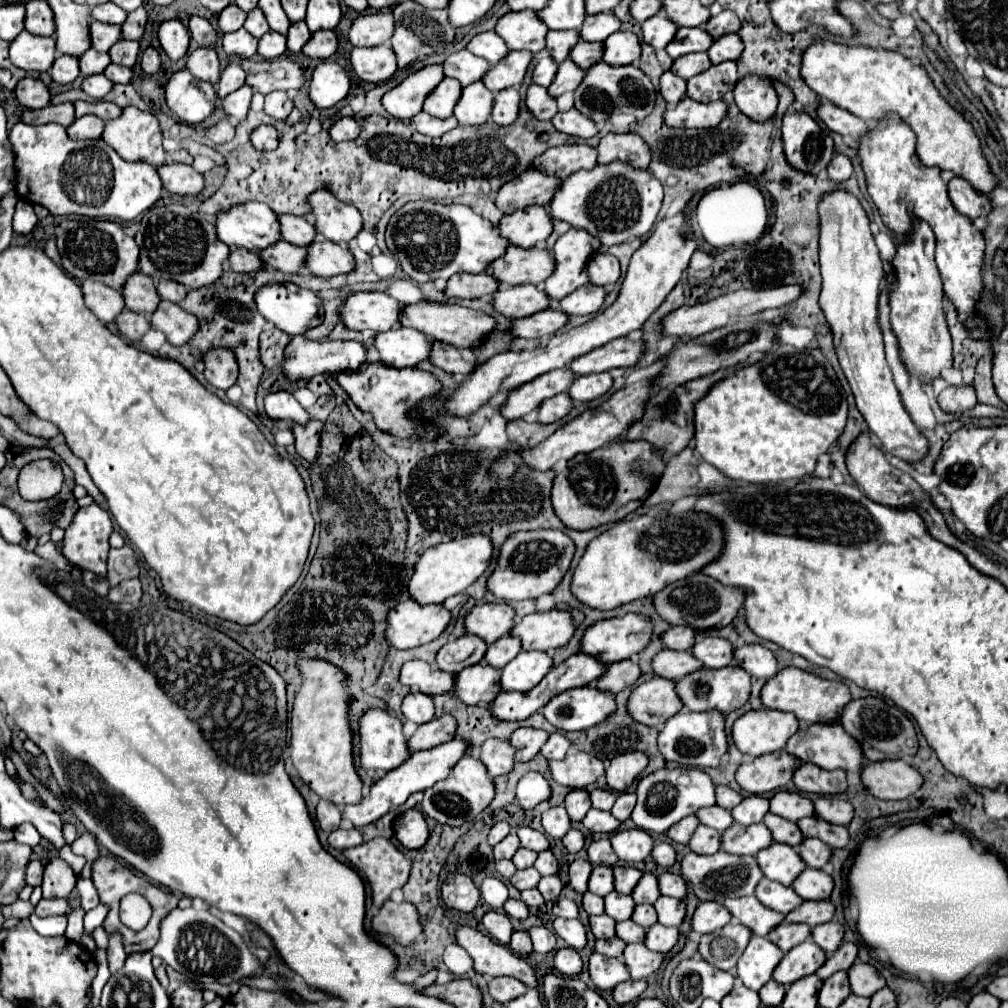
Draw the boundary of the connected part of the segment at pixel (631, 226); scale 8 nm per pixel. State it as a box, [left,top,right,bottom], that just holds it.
[549,162,663,246]

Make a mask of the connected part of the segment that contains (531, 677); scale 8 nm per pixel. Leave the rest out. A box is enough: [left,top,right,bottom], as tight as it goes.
[501,652,553,692]

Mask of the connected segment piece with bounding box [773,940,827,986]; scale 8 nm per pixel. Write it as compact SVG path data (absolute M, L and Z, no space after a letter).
M807 940L805 944L791 948L783 956L783 960L779 962L779 966L773 972L773 980L783 986L789 986L789 984L797 982L799 978L815 974L815 970L821 968L825 960L827 960L827 954L821 948L817 948L815 942Z

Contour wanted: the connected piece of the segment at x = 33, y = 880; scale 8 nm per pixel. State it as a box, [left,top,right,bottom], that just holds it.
[27,858,43,886]

